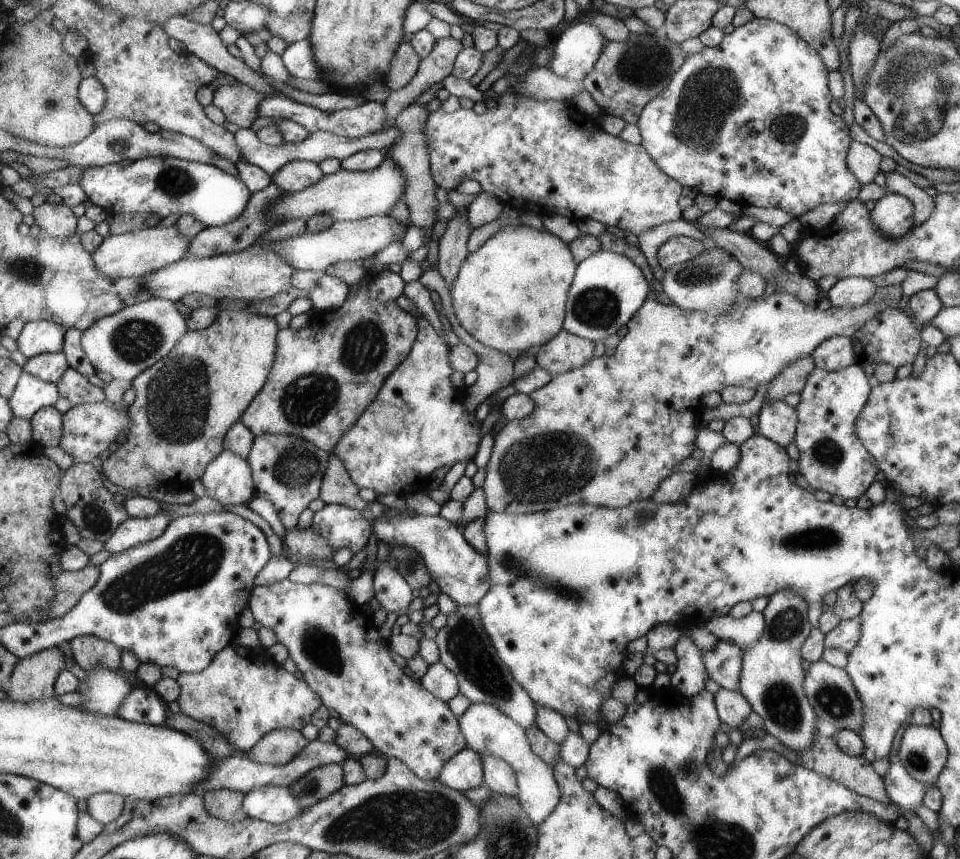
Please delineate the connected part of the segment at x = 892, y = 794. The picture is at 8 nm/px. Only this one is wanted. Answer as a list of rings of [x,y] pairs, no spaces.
[[[890,752],[887,758],[890,763],[883,779],[888,797],[900,808],[913,811],[921,804],[922,794],[925,794],[927,787],[931,784],[926,785],[911,778],[899,762],[898,756],[893,752]]]

